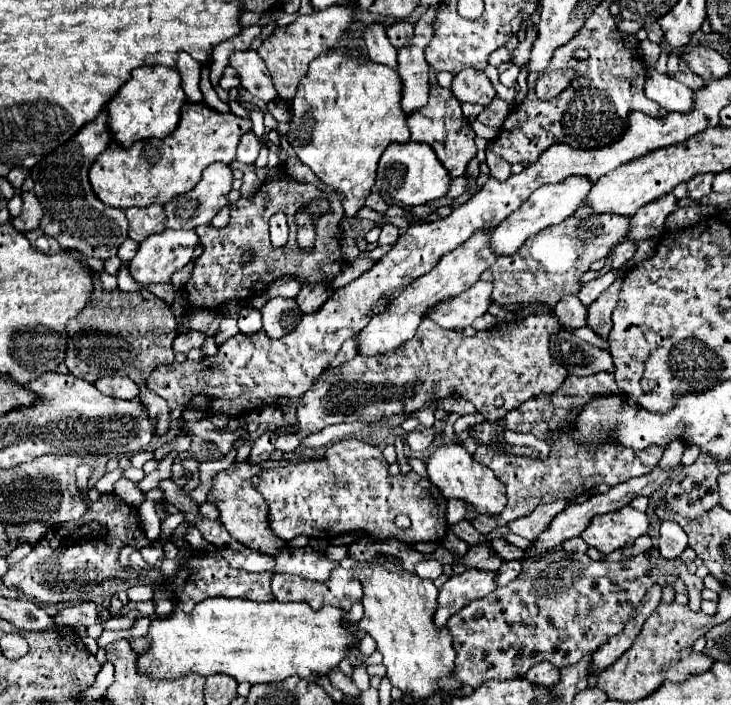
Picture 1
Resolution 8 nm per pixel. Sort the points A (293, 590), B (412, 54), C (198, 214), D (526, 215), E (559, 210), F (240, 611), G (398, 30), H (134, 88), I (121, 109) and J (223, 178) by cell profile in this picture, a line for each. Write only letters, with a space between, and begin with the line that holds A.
A
B
C J
D E
F
G
H I

